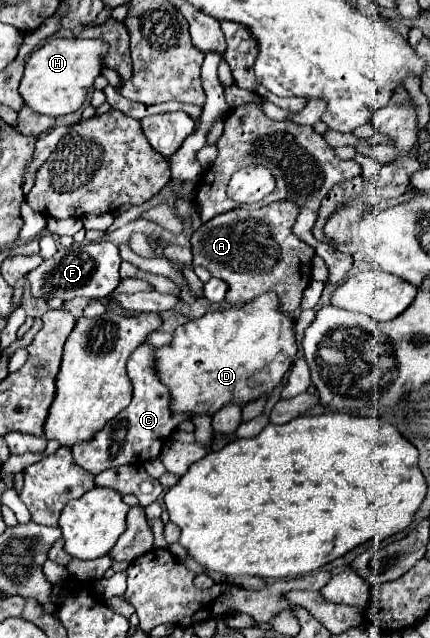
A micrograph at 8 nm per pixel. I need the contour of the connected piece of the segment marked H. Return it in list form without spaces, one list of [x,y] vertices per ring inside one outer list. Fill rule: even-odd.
[[[49,38],[43,46],[33,50],[25,64],[25,72],[19,84],[19,94],[23,102],[37,114],[65,116],[79,110],[85,102],[87,90],[93,80],[101,74],[101,52],[107,44],[101,40],[79,40],[79,38]]]

